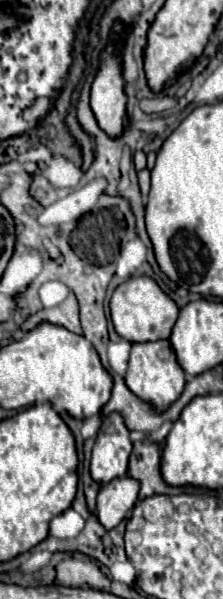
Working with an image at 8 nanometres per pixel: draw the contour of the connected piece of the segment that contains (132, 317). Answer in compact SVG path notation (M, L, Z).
M136 276L122 282L110 298L110 316L114 328L128 342L150 342L168 338L176 324L178 312L180 310L176 302L150 276Z

